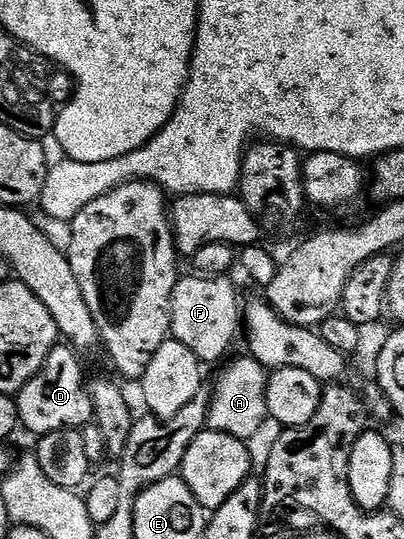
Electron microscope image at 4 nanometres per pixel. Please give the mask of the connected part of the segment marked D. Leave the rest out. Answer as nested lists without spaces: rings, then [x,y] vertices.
[[[69,345],[53,347],[42,368],[17,392],[18,417],[23,428],[41,437],[69,427],[82,429],[95,418],[88,378],[82,372],[79,352]]]

